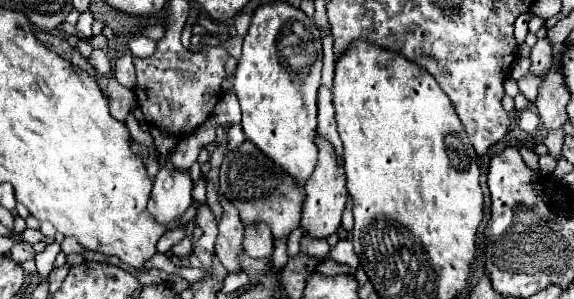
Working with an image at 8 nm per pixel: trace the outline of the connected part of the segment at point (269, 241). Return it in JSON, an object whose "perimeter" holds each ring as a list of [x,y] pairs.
{"perimeter":[[[249,224],[243,234],[243,248],[253,258],[269,258],[273,254],[273,234],[267,224]]]}

